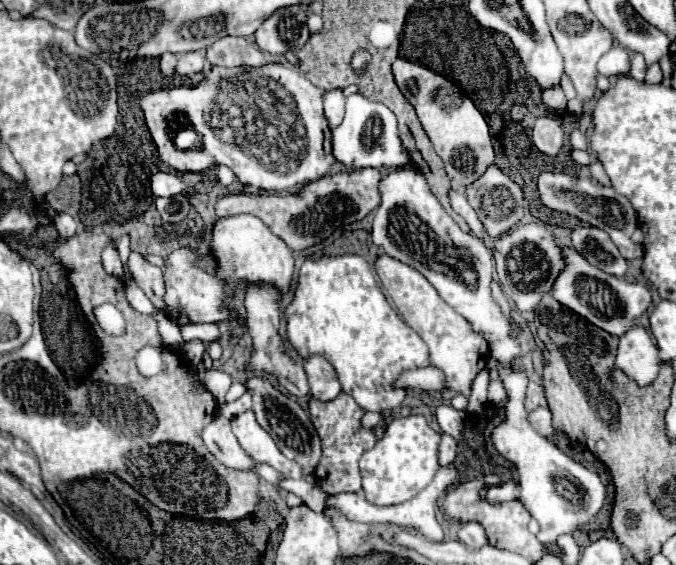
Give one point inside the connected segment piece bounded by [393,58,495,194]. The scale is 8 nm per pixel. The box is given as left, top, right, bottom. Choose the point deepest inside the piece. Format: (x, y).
(457, 130)

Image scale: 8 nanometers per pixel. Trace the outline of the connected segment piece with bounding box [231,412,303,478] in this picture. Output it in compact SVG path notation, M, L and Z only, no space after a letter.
M253 412L235 416L231 420L231 426L233 426L233 432L235 432L239 444L257 462L265 462L265 464L273 466L275 470L285 474L285 478L301 478L303 476L303 468L295 460L289 460L287 456L281 454L281 450L277 448L273 438L257 424Z

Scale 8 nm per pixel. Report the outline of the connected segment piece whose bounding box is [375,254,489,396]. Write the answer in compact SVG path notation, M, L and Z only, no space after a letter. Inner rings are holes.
M383 254L375 260L375 270L381 278L383 288L393 298L399 314L403 320L427 342L431 352L431 366L439 368L447 376L447 386L463 396L471 394L473 378L485 368L489 360L489 344L485 344L485 336L473 332L471 324L455 312L427 282L423 274L419 274L415 268Z

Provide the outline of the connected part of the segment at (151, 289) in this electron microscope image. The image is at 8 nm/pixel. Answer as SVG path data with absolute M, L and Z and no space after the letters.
M131 252L131 256L129 256L129 270L133 274L133 280L145 292L145 296L153 302L153 306L161 314L167 314L167 304L163 302L163 296L165 296L163 270L157 268L157 266L147 264L143 260L143 254L141 252Z

